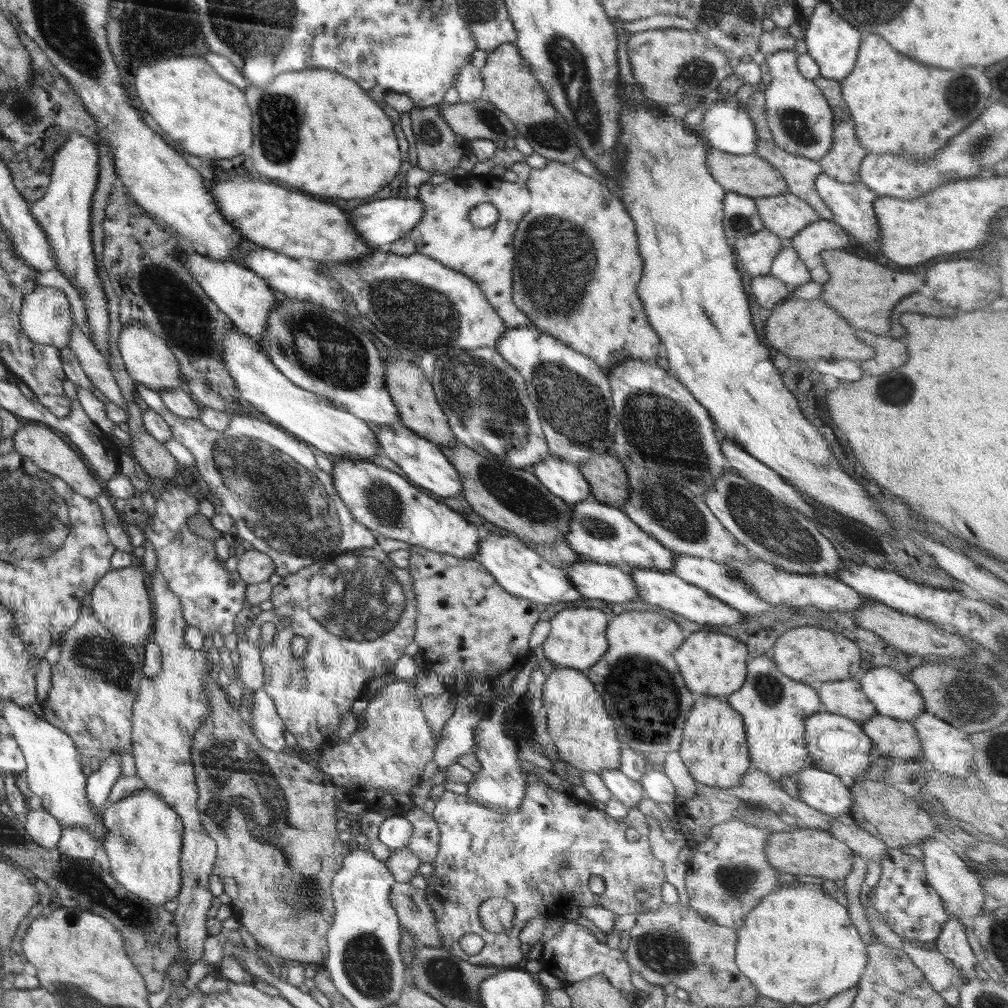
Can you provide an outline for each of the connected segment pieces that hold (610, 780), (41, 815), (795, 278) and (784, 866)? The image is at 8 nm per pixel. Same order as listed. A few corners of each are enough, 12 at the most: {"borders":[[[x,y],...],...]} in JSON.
{"borders":[[[619,769],[598,775],[612,797],[637,808],[645,796],[639,781]],[[44,807],[28,809],[25,829],[44,849],[57,849],[62,826]],[[782,247],[769,275],[792,288],[811,281],[792,247]],[[828,831],[772,832],[782,873],[845,879],[852,851]]]}

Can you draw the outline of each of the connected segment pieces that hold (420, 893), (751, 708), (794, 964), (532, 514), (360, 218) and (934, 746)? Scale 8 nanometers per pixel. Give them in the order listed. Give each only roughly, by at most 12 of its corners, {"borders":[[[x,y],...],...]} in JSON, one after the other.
{"borders":[[[392,885],[389,897],[402,931],[420,945],[441,947],[424,889]],[[770,656],[747,663],[727,698],[750,762],[772,780],[812,763],[806,718],[816,689]],[[784,883],[737,930],[761,996],[804,1007],[857,984],[844,900]],[[440,446],[464,498],[533,544],[562,542],[571,508],[531,470]],[[418,197],[383,198],[348,212],[348,224],[385,249],[420,223]],[[926,711],[910,723],[927,764],[958,778],[974,749],[963,729]]]}

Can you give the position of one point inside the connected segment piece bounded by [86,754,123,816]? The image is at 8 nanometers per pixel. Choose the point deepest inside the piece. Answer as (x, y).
(99, 784)

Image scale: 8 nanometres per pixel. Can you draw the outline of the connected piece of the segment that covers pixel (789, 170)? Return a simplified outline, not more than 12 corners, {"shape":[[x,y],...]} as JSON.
{"shape":[[756,140],[753,154],[767,160],[789,193],[832,221],[814,188],[817,161],[790,154],[773,141]]}

